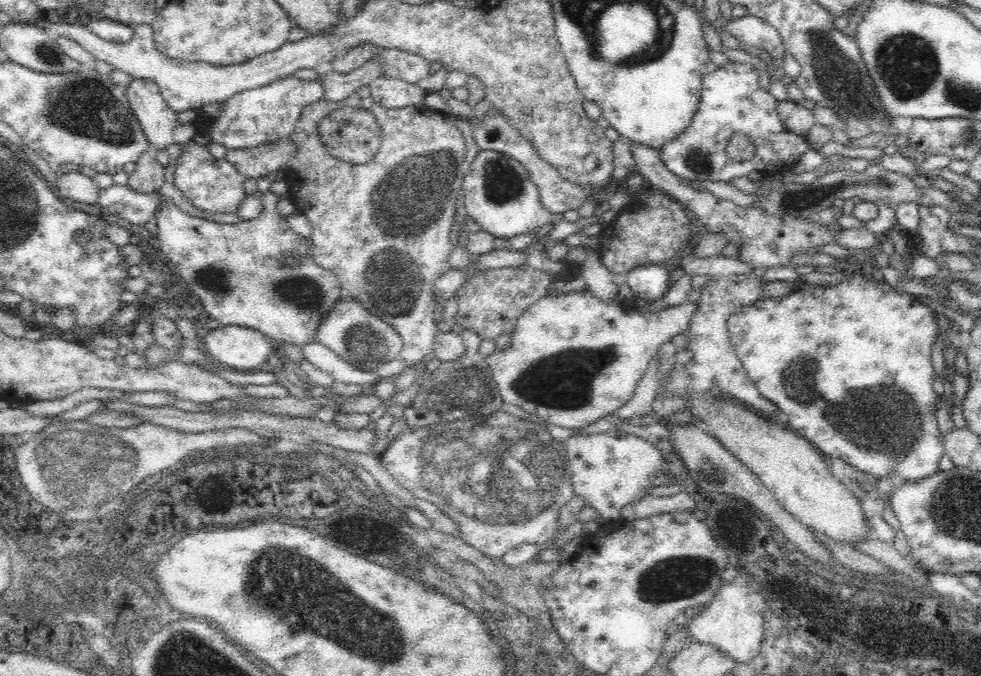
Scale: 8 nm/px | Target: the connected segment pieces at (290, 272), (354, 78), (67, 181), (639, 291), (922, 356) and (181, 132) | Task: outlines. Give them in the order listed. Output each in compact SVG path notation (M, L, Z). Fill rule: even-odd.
M270 190L264 192L260 197L262 201L262 214L260 214L258 218L254 218L254 220L240 221L235 224L217 223L208 219L191 216L188 213L183 212L172 202L172 200L166 197L166 195L162 195L158 192L157 196L159 196L159 207L155 212L155 219L158 225L156 236L160 239L160 252L162 253L162 256L166 256L166 262L172 265L174 271L178 275L182 292L193 291L197 294L202 301L204 310L206 310L206 314L208 314L207 316L210 320L218 320L219 322L222 322L224 326L234 325L253 328L264 334L264 336L268 336L268 338L274 338L274 340L278 340L278 342L286 342L288 346L294 346L294 349L299 349L302 345L317 341L315 340L316 327L321 323L321 320L326 316L326 313L330 309L333 309L335 302L342 298L340 294L340 281L333 272L320 268L320 265L317 265L312 260L312 257L310 256L310 237L301 237L292 231L292 229L288 227L287 218L283 218L283 216L277 212L277 206L282 196L277 195ZM288 255L292 255L292 266L285 264L285 258Z
M368 59L360 68L348 74L334 71L318 76L318 82L324 87L324 96L328 102L340 102L356 92L361 86L368 86L372 80L382 77L382 63L378 59Z
M66 170L66 172L56 172L57 180L55 187L51 191L57 196L70 198L74 202L84 202L84 204L97 204L98 193L101 188L94 184L93 180L85 176L80 170Z
M646 263L632 269L626 280L633 296L654 302L664 296L668 287L668 265Z
M840 273L843 279L837 286L809 284L805 289L783 297L767 297L757 300L753 305L741 308L727 320L729 341L738 360L742 363L748 379L756 385L760 395L768 399L786 416L788 416L788 429L803 437L808 443L817 448L823 456L840 458L859 470L880 479L888 474L894 476L895 482L907 483L921 478L932 476L940 469L938 462L945 455L945 436L938 429L936 421L937 395L934 392L935 371L930 357L932 346L940 334L941 316L937 315L919 297L898 291L891 287L885 280L875 281L861 273Z
M133 79L125 87L125 95L129 100L129 107L133 110L144 135L146 135L149 147L152 147L156 152L159 150L165 152L165 148L174 143L185 144L193 140L193 136L197 133L196 127L193 124L182 125L178 122L177 113L168 108L158 85L153 80Z

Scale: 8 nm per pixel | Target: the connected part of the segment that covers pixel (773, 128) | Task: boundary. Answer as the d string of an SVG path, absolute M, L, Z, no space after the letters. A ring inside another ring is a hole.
M729 61L712 72L704 72L701 99L691 123L676 138L661 146L660 160L672 175L686 180L730 182L759 171L774 174L786 171L811 149L807 135L788 132L778 118L777 99L762 89L758 70L748 63ZM736 133L748 135L756 152L748 160L733 160L725 151L728 139Z

